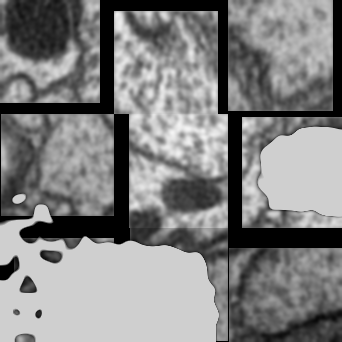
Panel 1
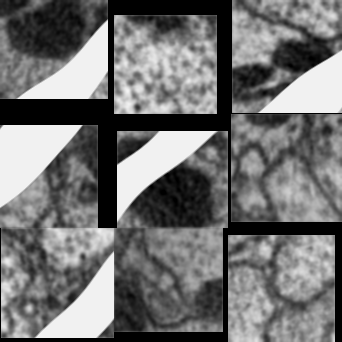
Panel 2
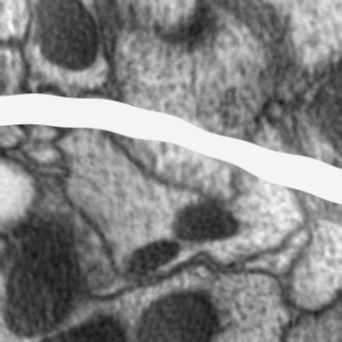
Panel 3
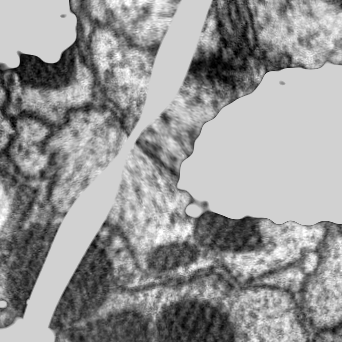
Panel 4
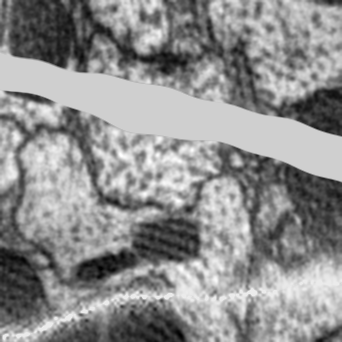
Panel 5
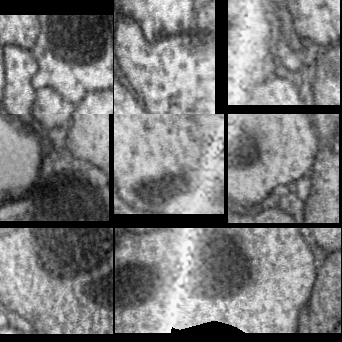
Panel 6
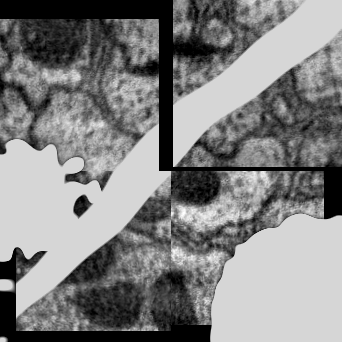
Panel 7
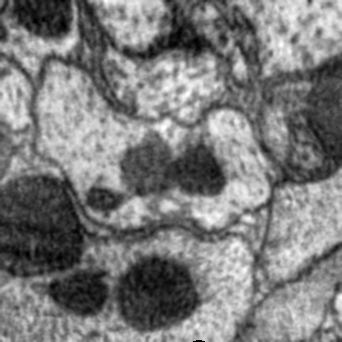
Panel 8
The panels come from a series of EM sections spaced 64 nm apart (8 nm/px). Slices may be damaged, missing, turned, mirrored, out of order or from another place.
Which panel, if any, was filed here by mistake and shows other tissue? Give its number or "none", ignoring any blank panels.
none

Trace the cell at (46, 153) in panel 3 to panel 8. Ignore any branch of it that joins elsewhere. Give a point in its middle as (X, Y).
(10, 93)

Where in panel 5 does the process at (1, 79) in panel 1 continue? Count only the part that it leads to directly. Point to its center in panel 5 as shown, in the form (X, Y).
(36, 52)

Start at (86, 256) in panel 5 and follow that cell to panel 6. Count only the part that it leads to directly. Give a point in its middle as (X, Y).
(169, 161)

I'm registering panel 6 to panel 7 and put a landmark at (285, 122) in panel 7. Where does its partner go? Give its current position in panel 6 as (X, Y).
(288, 64)

